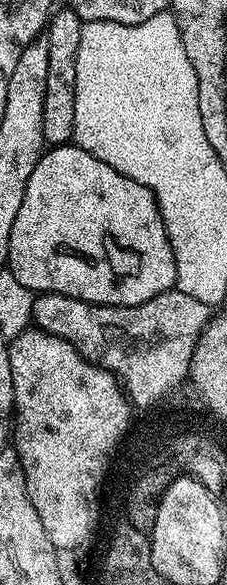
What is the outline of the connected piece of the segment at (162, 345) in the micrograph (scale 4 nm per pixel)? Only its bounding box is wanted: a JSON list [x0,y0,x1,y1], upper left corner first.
[32,287,210,407]

